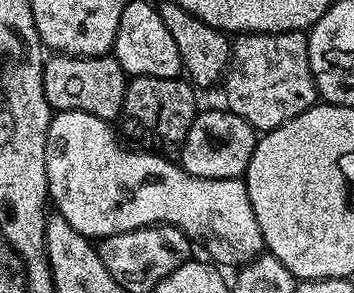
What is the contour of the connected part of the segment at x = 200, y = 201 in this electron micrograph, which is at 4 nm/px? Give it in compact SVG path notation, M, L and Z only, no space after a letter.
M62 110L52 115L46 140L46 176L48 197L55 213L69 222L89 240L103 240L111 234L131 230L156 228L161 224L176 226L187 234L193 243L204 245L213 263L221 267L239 267L251 262L265 249L264 237L258 228L254 208L250 204L247 181L240 178L206 179L191 175L168 158L159 158L156 152L127 150L120 146L121 139L111 130L103 118L88 114L85 110Z

